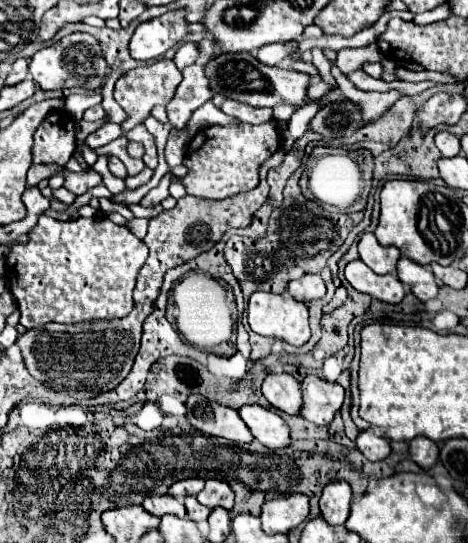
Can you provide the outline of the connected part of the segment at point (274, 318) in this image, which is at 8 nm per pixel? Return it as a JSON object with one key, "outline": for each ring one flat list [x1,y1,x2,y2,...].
{"outline":[[257,290,249,298,249,326,261,336,271,336,293,346,309,340,307,304,291,296]]}

